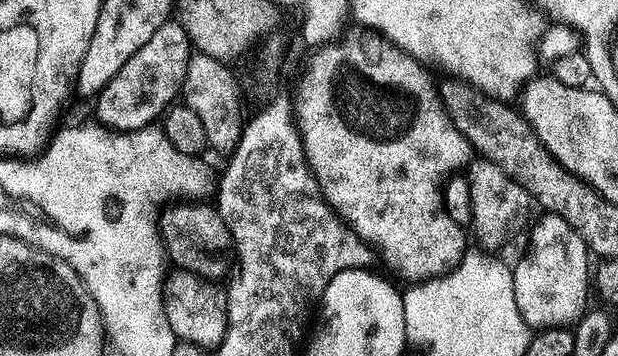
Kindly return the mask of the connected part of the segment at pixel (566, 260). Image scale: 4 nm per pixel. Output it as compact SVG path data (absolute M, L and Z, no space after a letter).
M545 212L541 216L531 232L531 250L512 267L516 306L525 323L535 330L576 323L588 307L587 290L591 288L591 256L582 236L561 215Z

